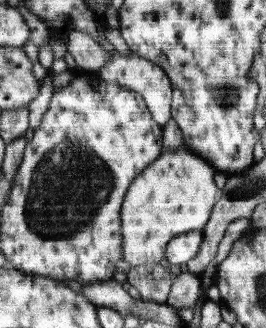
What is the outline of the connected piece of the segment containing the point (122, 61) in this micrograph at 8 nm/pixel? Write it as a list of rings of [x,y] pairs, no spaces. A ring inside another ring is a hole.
[[[117,51],[111,52],[111,62],[99,71],[96,76],[102,78],[107,83],[117,84],[123,88],[128,88],[129,91],[136,91],[139,95],[144,97],[149,111],[153,114],[153,119],[157,120],[162,126],[171,119],[171,84],[168,75],[159,65],[138,57],[136,54],[129,56],[121,55]]]

